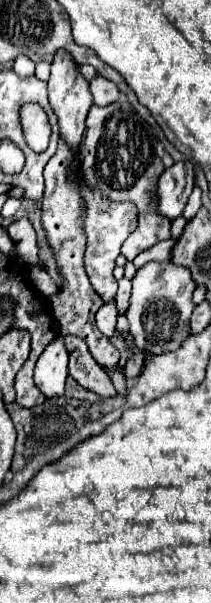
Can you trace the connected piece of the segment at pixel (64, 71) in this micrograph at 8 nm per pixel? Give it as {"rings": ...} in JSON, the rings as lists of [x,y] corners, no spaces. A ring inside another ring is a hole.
{"rings":[[[56,51],[54,59],[52,59],[52,73],[48,79],[48,95],[50,95],[50,105],[52,105],[54,113],[58,115],[60,135],[76,149],[80,145],[80,139],[84,133],[84,121],[86,121],[88,109],[92,107],[92,95],[90,95],[90,83],[78,71],[78,65],[68,51]]]}

